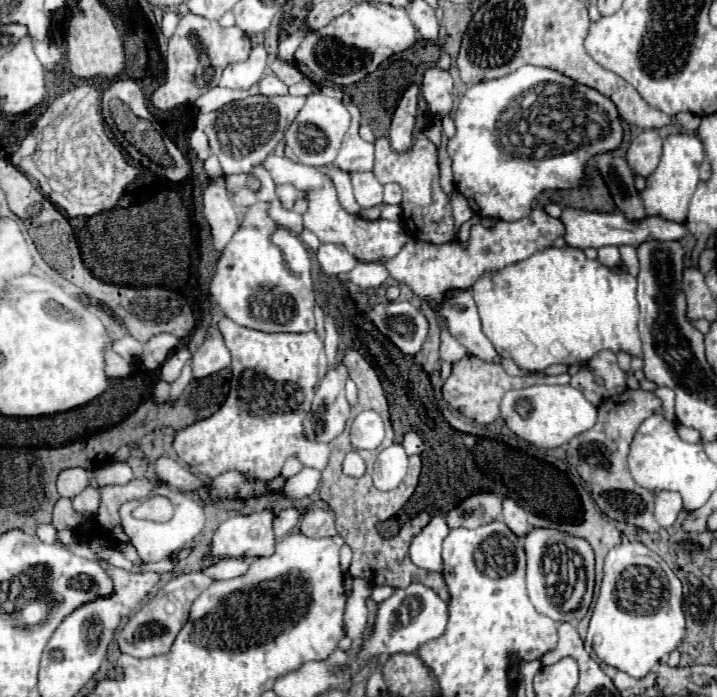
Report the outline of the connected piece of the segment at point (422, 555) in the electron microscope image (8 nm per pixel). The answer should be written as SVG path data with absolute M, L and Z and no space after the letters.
M432 516L432 520L412 538L408 554L412 564L424 570L442 572L442 558L440 548L442 540L448 536L450 528L446 526L444 516Z

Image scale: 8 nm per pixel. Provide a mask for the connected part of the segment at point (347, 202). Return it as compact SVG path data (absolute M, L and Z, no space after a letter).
M328 164L328 166L320 166L318 168L322 174L326 174L334 188L336 188L336 194L338 194L338 200L340 200L340 206L348 212L348 214L358 214L360 212L360 206L356 204L354 200L354 194L352 194L352 184L350 184L350 178L346 172L342 172L340 168Z

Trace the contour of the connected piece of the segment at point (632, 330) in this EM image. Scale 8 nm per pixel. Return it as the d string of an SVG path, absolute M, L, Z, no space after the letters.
M544 248L522 262L506 266L504 270L484 272L474 282L472 294L486 338L494 344L502 358L512 358L524 372L544 370L546 366L558 362L570 366L574 362L590 360L600 350L624 350L630 356L642 356L642 342L638 334L636 278L628 272L610 272L598 260L588 260L578 248Z

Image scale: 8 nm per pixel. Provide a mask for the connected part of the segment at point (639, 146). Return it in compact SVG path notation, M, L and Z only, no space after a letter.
M642 130L628 146L626 160L634 174L648 178L658 166L662 154L662 138L656 130Z

